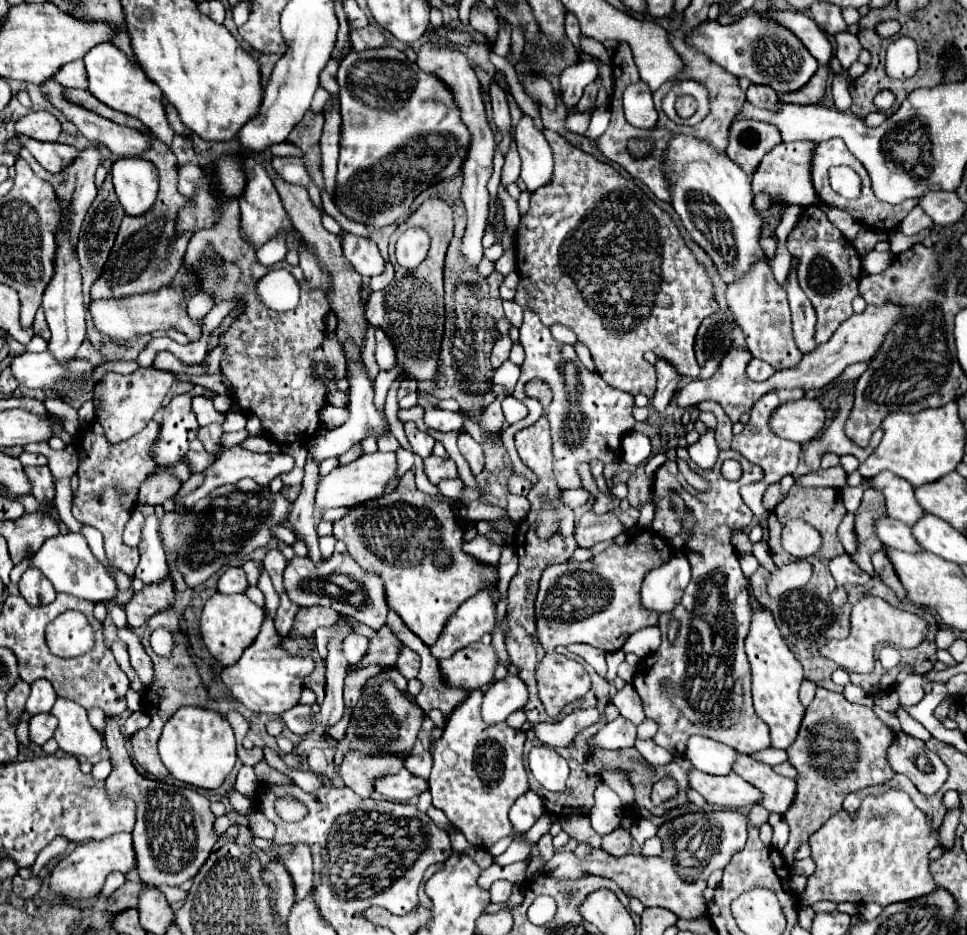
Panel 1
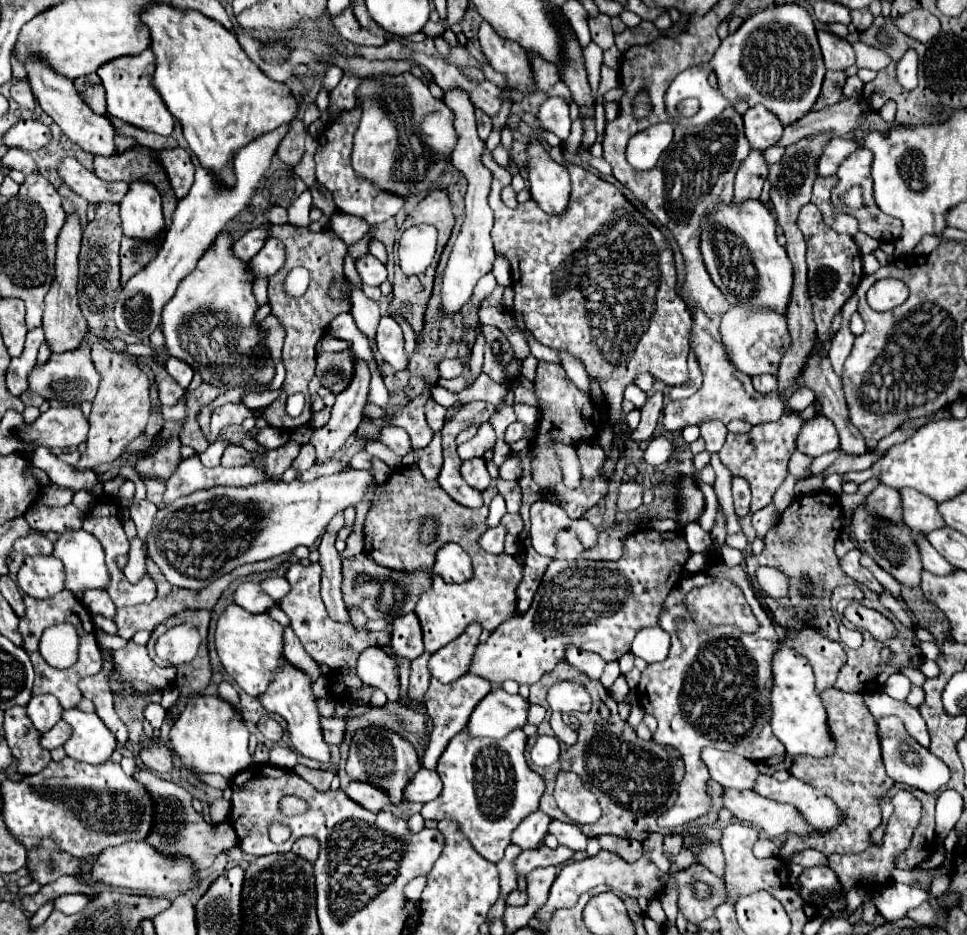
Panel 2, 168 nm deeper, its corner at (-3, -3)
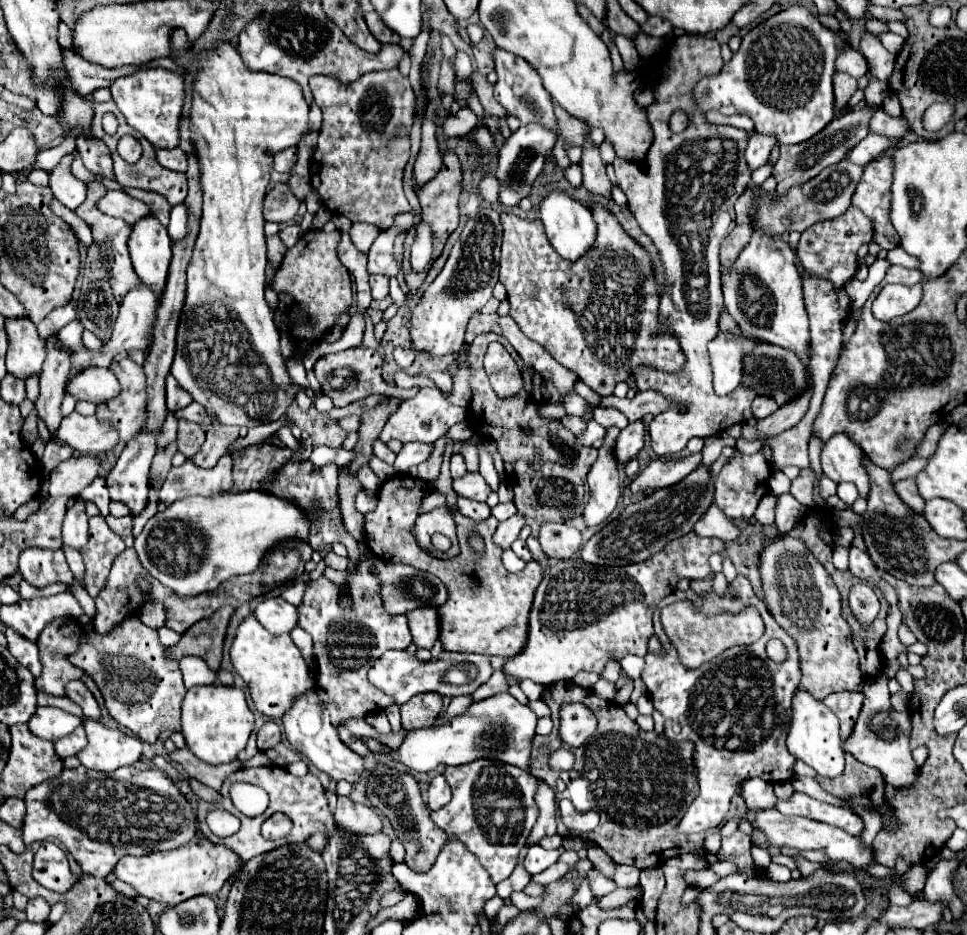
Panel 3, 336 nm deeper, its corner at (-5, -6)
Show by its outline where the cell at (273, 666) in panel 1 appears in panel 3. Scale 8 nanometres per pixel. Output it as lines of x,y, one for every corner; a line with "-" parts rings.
307,690
305,694
293,698
291,708
283,714
283,726
285,726
285,736
289,744
303,756
307,758
315,768
321,772
327,772
335,780
347,780
347,782
357,782
359,776
363,774
363,758
355,752
351,752
337,736
337,728
329,722
329,712
325,710
325,704
319,700
315,690

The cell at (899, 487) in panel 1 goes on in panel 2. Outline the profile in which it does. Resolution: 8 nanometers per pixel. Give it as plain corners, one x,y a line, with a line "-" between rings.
901,489
901,497
903,497
903,511
905,511
903,521
911,529
929,533
929,531
947,527
943,523
943,517
937,511
935,499
927,497
915,489

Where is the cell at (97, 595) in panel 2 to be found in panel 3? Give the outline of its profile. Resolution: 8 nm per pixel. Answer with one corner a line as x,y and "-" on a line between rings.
61,546
63,548
63,552
65,552
65,556
67,556
67,564
69,564
69,568
71,568
71,572
75,574
75,580
83,586
83,570
85,570
85,566
83,566
83,558
81,558
81,554
77,552
77,550
73,550
73,548
69,548
69,546

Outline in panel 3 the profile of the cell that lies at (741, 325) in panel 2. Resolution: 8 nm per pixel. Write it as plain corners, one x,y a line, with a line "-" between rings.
717,334
709,342
709,356
713,368
713,386
719,396
733,392
743,378
743,358
763,342
743,334

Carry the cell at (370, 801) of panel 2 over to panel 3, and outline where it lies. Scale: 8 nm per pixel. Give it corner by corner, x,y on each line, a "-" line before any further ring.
339,796
335,808
337,826
345,826
345,830
355,834
373,834
381,830
381,818
373,812
371,806
357,804
349,796

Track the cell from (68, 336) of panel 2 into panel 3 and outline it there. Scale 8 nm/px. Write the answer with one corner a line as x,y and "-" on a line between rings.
57,334
49,336
45,350
47,350
47,358
43,362
41,376
39,376
41,392
35,402
35,408
37,408
37,414
47,422
49,432
53,434
53,430
57,428
57,424
61,424
61,418
63,418
61,402
65,396
65,382
71,370
71,354
57,346

